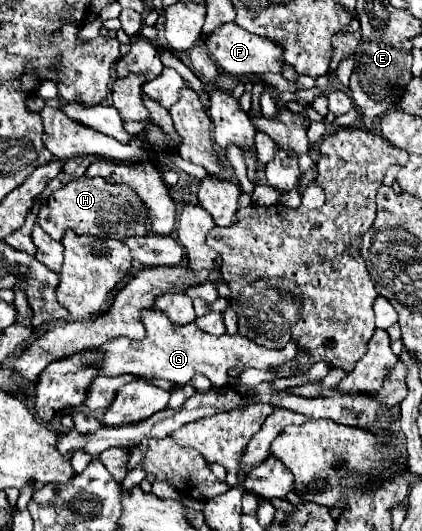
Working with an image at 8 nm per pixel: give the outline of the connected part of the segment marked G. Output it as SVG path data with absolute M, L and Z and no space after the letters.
M149 310L149 312L143 312L143 324L145 324L145 330L147 330L147 336L145 340L129 340L129 338L121 338L121 340L111 340L109 344L103 344L101 348L95 348L95 350L101 350L105 352L101 364L99 364L99 370L101 374L105 376L121 376L121 374L135 374L139 378L145 378L145 380L151 380L151 378L165 378L165 380L171 380L171 382L177 382L177 384L189 384L191 378L195 374L203 374L211 380L213 388L225 388L231 384L231 376L229 376L229 370L231 368L257 368L257 370L273 370L277 366L283 366L291 360L295 360L297 356L297 344L289 342L283 350L267 350L263 346L257 346L255 342L251 342L249 338L241 336L241 334L223 334L223 336L215 336L215 334L207 334L203 330L197 328L197 324L187 324L187 326L173 326L167 316L159 310Z

